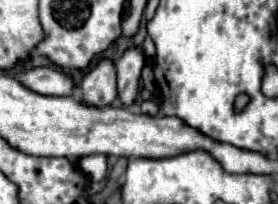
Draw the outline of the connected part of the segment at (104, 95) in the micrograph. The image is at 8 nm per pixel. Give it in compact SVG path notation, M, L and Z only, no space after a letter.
M100 61L92 71L88 71L80 85L82 103L94 107L112 105L116 99L116 69L112 61Z

